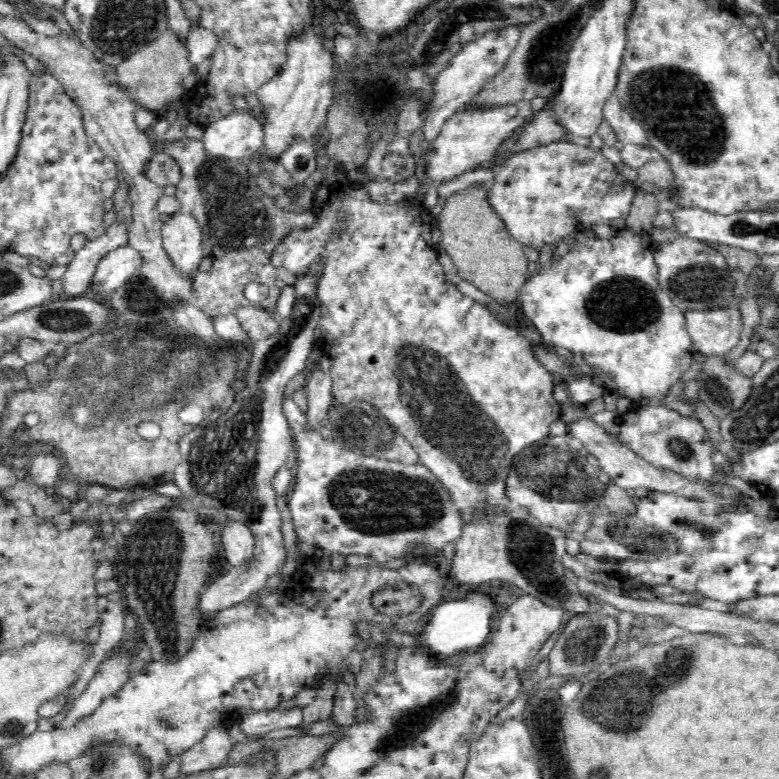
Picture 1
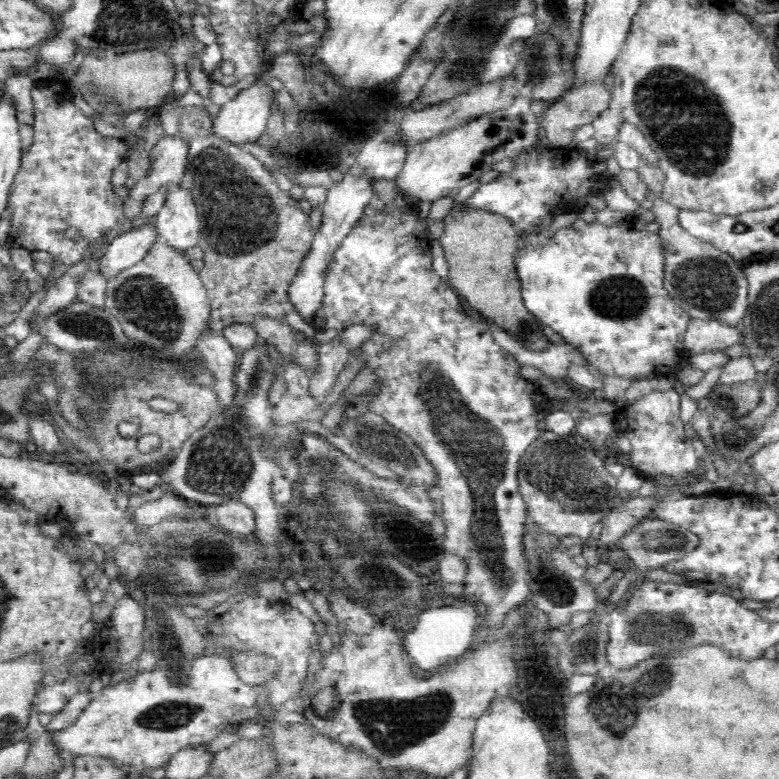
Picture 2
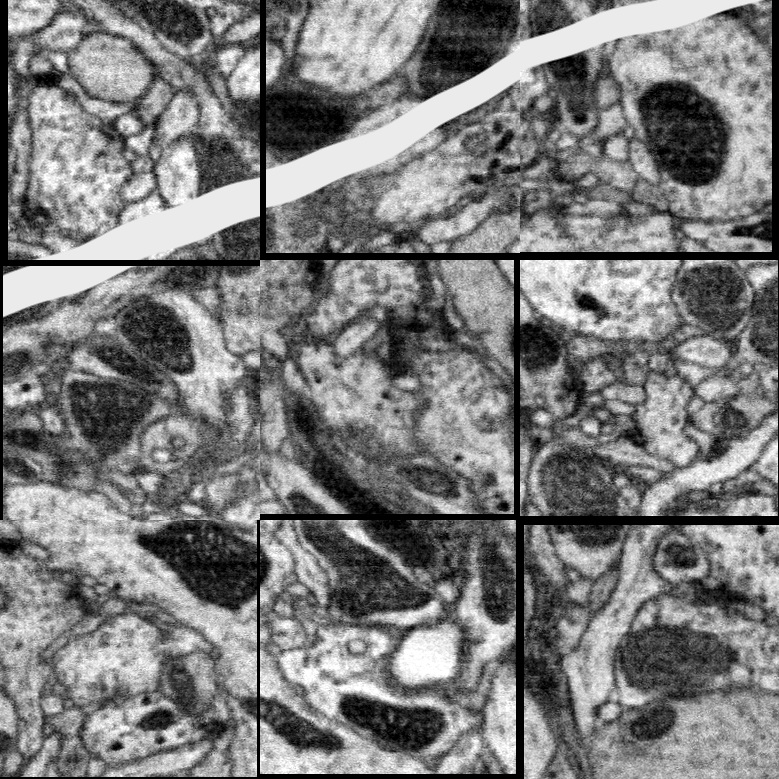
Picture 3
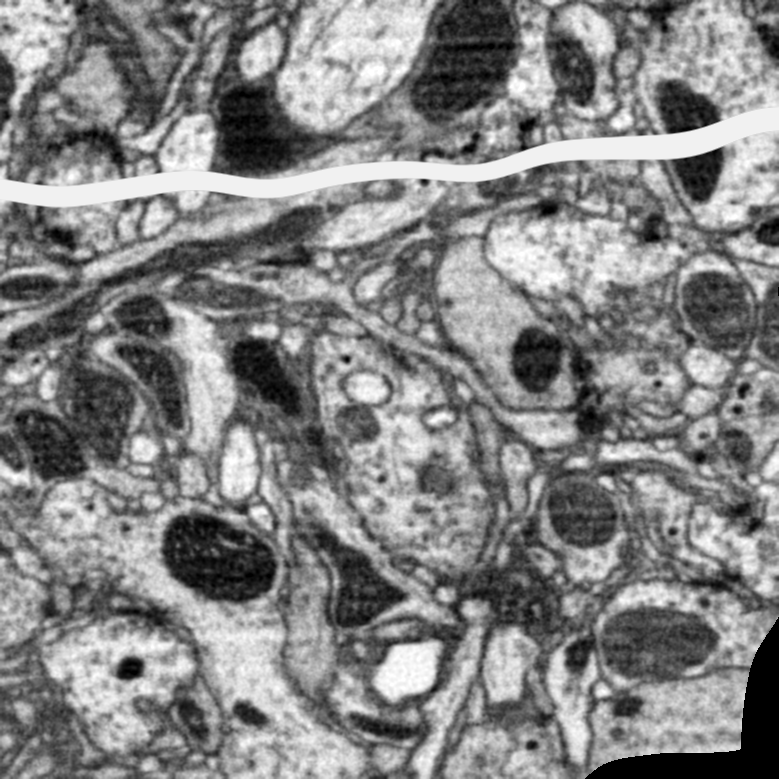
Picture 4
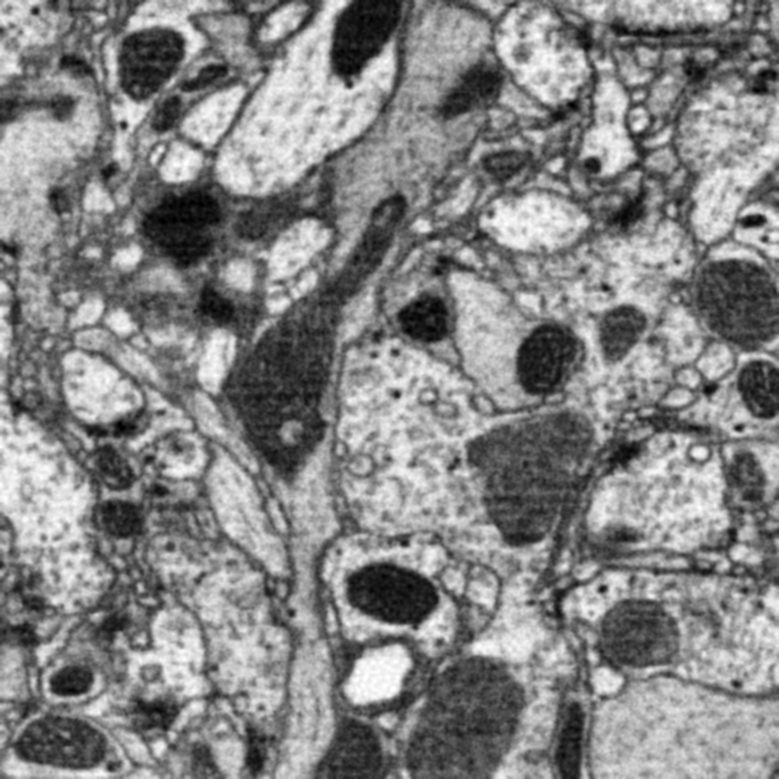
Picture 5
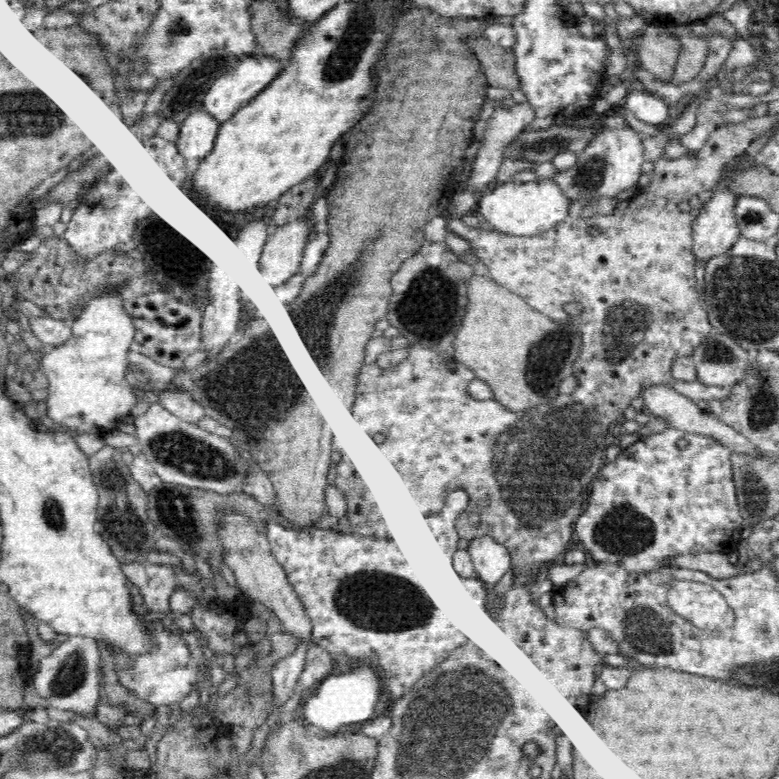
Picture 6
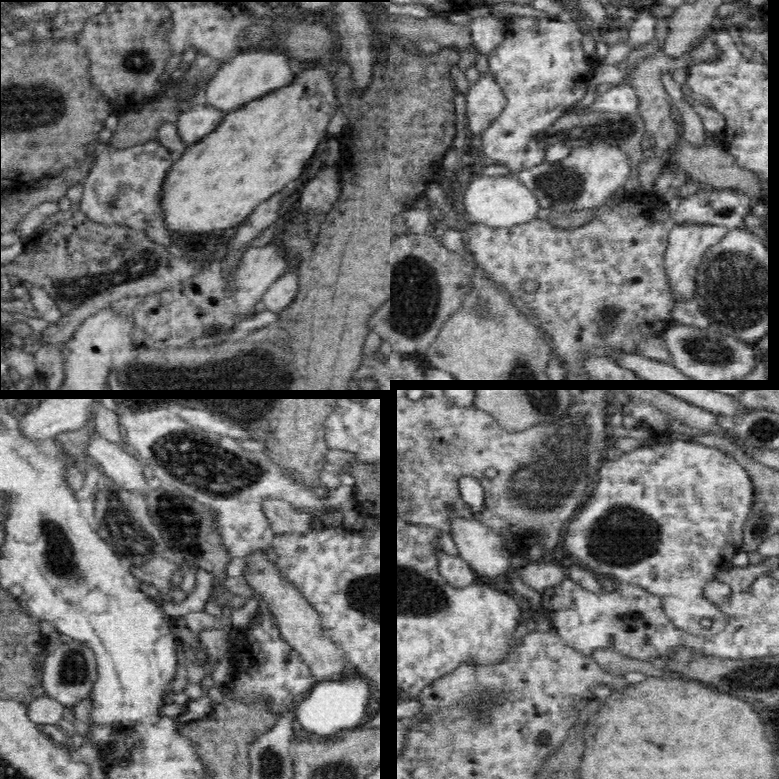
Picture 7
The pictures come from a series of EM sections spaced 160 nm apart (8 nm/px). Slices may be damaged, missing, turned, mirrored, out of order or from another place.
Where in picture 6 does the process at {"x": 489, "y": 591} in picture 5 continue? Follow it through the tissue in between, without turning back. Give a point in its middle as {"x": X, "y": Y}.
{"x": 491, "y": 561}

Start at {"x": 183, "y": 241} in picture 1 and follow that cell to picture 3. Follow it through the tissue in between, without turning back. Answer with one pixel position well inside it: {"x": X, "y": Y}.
{"x": 179, "y": 173}

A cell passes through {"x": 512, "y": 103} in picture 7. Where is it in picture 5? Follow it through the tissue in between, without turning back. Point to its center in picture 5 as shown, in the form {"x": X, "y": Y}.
{"x": 550, "y": 61}

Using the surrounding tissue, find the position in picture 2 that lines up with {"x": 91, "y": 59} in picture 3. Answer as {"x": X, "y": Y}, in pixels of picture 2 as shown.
{"x": 90, "y": 76}

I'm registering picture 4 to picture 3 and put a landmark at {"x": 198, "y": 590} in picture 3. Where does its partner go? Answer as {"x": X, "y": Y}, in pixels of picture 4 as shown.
{"x": 197, "y": 591}

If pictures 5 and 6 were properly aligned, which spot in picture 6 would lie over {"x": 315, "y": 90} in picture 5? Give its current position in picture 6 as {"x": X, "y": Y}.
{"x": 324, "y": 83}

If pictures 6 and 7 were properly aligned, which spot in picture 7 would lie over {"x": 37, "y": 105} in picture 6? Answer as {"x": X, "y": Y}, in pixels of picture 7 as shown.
{"x": 51, "y": 96}

